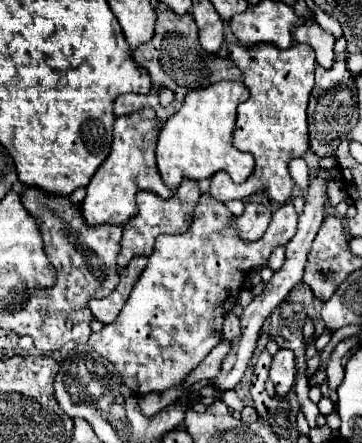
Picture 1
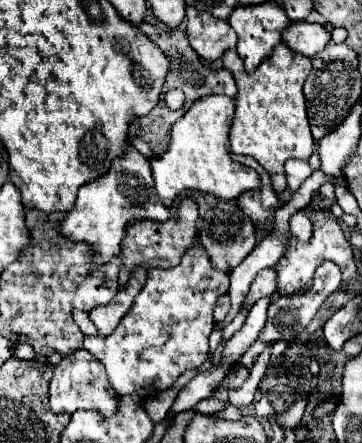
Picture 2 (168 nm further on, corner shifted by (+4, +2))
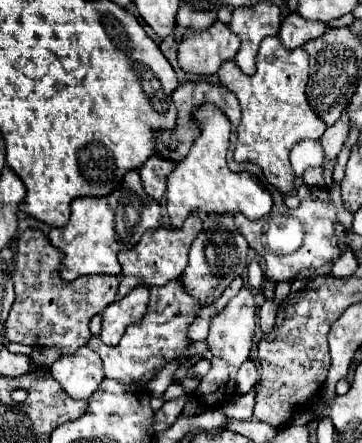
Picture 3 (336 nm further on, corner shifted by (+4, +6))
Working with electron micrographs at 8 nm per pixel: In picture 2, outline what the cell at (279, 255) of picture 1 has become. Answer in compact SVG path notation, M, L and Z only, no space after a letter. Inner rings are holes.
M273 268L261 270L261 272L255 276L255 280L253 280L253 284L251 284L251 288L249 288L249 294L245 296L245 300L243 300L243 304L241 304L241 310L249 312L251 306L253 306L259 298L271 296L271 294L275 292L275 288L277 288L277 280L275 280L275 278L277 278L277 274L275 274Z

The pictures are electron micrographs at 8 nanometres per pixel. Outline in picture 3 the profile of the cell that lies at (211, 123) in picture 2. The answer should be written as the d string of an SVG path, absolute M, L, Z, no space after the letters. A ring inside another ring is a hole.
M203 102L201 106L197 106L193 110L193 122L199 126L199 136L195 138L189 154L181 160L175 162L173 170L167 174L167 192L165 192L165 200L167 200L167 214L171 218L173 228L181 228L183 220L191 214L191 212L229 212L229 214L245 214L249 220L259 220L261 216L269 214L271 210L271 194L249 174L249 172L231 172L227 162L225 162L225 150L229 148L229 130L231 130L231 122L229 118L223 114L223 110L213 104L213 102Z

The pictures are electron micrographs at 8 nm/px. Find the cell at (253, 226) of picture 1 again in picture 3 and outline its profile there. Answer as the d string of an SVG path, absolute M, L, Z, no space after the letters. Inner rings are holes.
M203 214L203 230L195 238L189 250L189 264L185 272L181 274L181 280L189 284L191 294L197 294L197 298L205 298L205 306L211 304L237 276L247 274L247 252L249 244L245 238L241 238L233 214Z

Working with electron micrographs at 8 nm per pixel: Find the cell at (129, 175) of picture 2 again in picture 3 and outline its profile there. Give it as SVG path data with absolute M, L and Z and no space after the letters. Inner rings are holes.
M129 170L123 182L107 196L99 198L75 198L71 202L71 218L67 226L51 228L49 240L61 248L63 264L61 278L73 280L83 274L121 274L117 252L135 246L147 230L155 230L161 224L161 204L153 200L141 182L137 170Z

